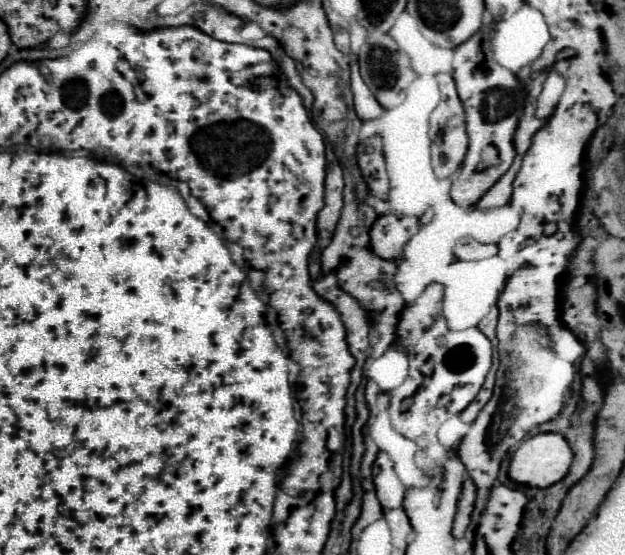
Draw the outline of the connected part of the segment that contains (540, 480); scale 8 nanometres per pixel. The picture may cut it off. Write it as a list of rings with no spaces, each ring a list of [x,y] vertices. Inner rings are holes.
[[[538,433],[530,437],[526,443],[522,443],[520,449],[514,453],[510,463],[510,479],[528,487],[550,487],[568,473],[570,465],[572,465],[572,451],[566,439],[558,433]]]

